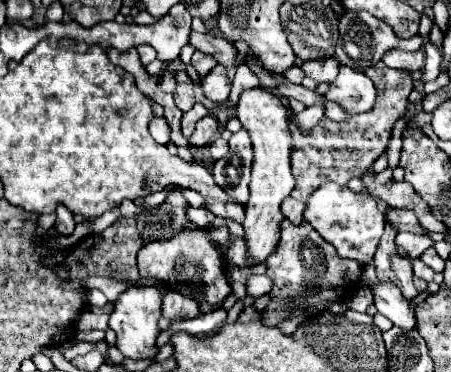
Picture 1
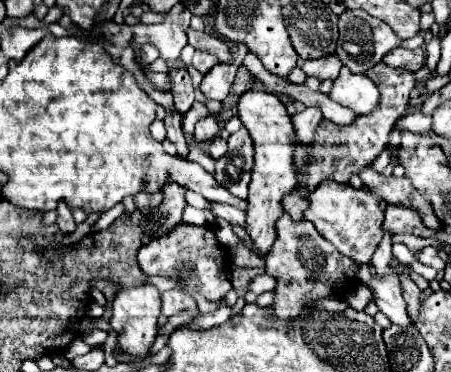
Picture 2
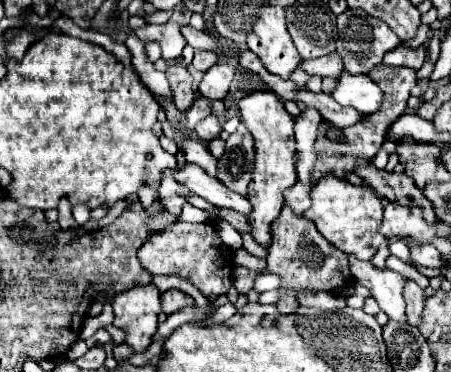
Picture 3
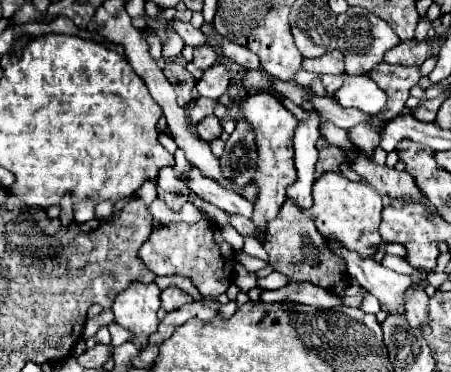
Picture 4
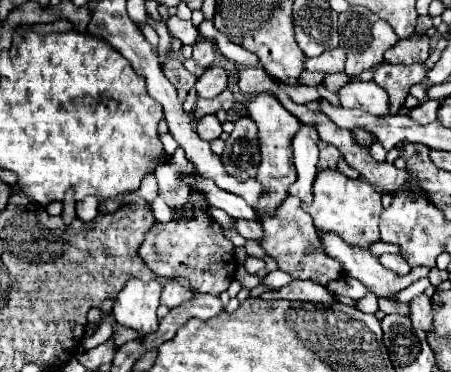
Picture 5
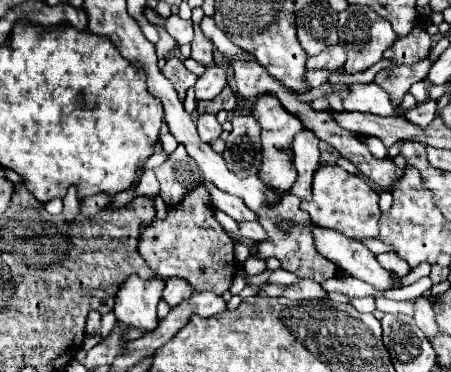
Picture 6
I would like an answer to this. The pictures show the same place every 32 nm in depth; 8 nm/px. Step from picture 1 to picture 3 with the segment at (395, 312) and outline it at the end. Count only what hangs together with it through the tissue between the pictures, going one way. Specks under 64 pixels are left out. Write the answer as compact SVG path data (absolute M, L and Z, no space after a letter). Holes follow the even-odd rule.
M348 256L348 258L352 264L354 280L372 292L380 310L390 320L406 324L406 314L404 314L406 304L402 302L402 290L404 290L406 278L392 270L378 270L372 262L352 260L352 256Z

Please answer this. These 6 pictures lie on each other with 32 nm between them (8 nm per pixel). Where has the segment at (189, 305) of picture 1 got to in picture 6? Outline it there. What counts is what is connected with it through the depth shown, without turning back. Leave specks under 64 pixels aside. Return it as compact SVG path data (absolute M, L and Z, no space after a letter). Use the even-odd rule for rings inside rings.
M168 278L166 288L162 292L162 300L168 306L178 306L182 300L188 300L192 296L192 288L182 278Z

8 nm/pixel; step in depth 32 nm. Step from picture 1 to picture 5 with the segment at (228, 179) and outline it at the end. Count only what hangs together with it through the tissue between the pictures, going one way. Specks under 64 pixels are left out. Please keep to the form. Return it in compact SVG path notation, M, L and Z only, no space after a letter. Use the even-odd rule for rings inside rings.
M246 116L234 120L234 132L226 140L222 154L222 164L230 176L238 180L254 178L260 162L260 148L256 140L256 124L246 120Z

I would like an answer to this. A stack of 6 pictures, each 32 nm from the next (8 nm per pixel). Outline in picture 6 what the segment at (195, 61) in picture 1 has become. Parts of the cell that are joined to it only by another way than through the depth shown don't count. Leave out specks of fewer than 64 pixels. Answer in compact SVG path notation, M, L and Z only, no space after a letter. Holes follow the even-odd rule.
M194 26L194 42L192 42L192 58L198 64L212 64L214 62L214 44L210 40L206 40L206 36L200 32L200 26Z

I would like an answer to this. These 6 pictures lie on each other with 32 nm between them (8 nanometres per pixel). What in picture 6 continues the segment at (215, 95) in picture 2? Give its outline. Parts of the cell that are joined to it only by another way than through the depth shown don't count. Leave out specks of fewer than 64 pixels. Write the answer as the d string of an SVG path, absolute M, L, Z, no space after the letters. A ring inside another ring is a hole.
M208 66L206 72L196 80L196 98L212 100L226 86L226 70L222 66Z

